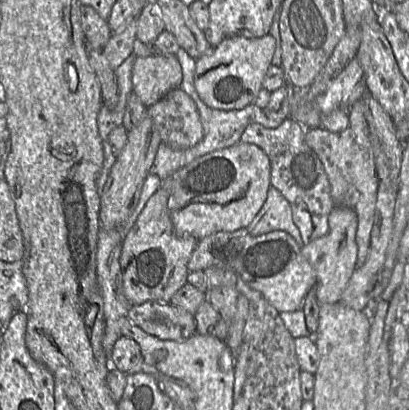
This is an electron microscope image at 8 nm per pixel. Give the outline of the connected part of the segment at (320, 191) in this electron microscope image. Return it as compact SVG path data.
M289 117L274 129L251 124L240 138L240 142L260 147L269 157L271 186L278 189L290 203L293 222L299 229L302 247L328 232L329 214L334 207L326 172L326 163L329 161L306 143L307 130L305 126Z

